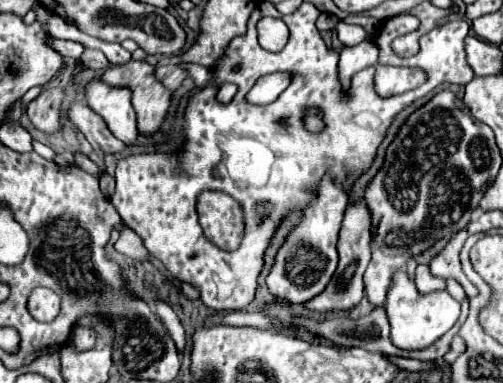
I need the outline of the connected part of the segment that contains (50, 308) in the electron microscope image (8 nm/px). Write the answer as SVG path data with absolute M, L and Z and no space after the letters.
M35 288L31 294L31 314L39 322L51 322L61 308L61 296L49 288Z

